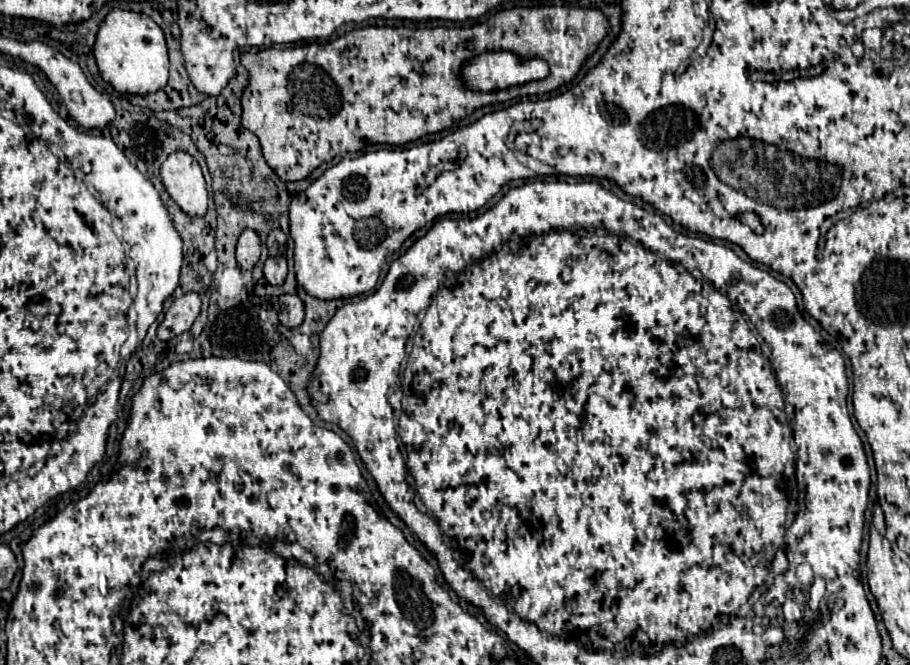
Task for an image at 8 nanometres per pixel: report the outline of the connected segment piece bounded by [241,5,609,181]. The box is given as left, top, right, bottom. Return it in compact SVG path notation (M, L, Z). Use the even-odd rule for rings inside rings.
M551 5L551 7L513 7L513 9L507 9L507 11L499 11L493 17L489 17L485 23L479 23L479 25L473 25L473 27L467 27L467 29L463 29L463 27L451 27L451 29L447 29L447 27L435 27L435 29L365 27L365 29L353 29L347 35L343 35L343 37L339 37L335 41L327 41L327 43L313 43L313 45L291 47L291 49L263 49L263 51L257 51L257 53L243 53L241 55L241 63L247 67L251 77L249 77L249 85L243 91L243 99L241 99L241 105L243 105L241 123L245 127L249 127L249 131L253 131L259 137L261 147L263 147L263 157L265 157L267 165L279 175L279 179L283 179L283 181L301 181L311 171L315 171L321 163L329 163L339 153L357 153L363 147L367 147L369 143L371 145L375 145L375 143L403 145L403 143L409 143L409 141L417 141L419 137L423 137L427 133L437 133L441 129L451 127L451 123L455 123L455 121L463 119L465 115L473 113L475 109L479 109L481 105L441 105L441 77L457 77L457 71L459 71L461 63L471 59L471 57L475 57L477 53L509 49L509 51L519 53L521 57L543 57L543 59L549 61L549 67L551 67L549 91L553 91L553 89L573 81L573 77L579 73L581 65L597 51L597 45L603 41L603 37L607 33L609 33L609 21L603 15L603 11L599 11L599 9L583 9L583 7L567 7L567 5L563 5L563 7L557 7L557 5Z

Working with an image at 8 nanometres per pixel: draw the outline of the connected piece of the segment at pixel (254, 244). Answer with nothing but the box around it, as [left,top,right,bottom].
[237,229,261,269]

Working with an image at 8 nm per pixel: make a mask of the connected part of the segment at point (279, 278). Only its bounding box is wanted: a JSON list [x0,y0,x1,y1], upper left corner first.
[263,257,287,285]

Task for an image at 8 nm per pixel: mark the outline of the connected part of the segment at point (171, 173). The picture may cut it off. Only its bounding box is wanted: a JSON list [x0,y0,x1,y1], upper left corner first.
[161,151,207,217]

